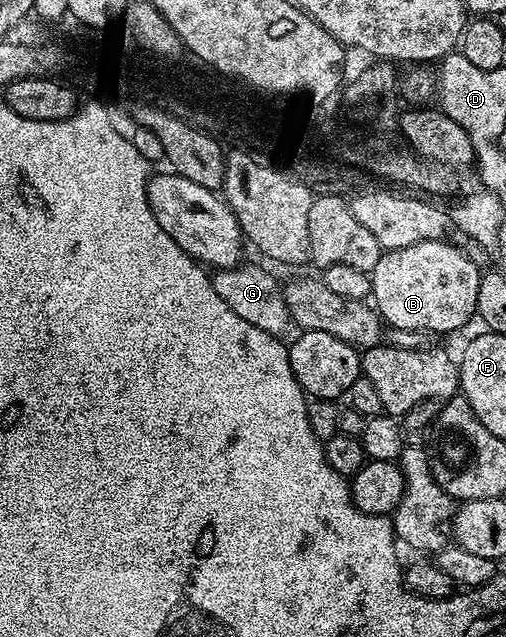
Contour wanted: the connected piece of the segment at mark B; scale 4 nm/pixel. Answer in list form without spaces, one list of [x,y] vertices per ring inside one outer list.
[[[425,241],[412,247],[383,252],[372,271],[372,301],[387,326],[395,329],[421,329],[431,334],[450,333],[460,328],[469,317],[475,316],[476,287],[480,287],[482,273],[448,241]]]

